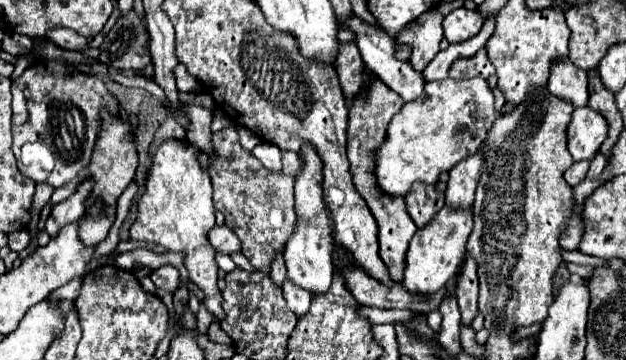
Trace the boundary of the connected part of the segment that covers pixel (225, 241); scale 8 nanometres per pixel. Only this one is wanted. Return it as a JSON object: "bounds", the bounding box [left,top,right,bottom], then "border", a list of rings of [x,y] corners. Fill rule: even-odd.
{"bounds":[207,226,241,254],"border":[[[213,226],[207,234],[211,246],[223,254],[231,254],[231,252],[239,252],[241,250],[241,242],[239,238],[233,234],[233,230],[229,230],[229,226]]]}

